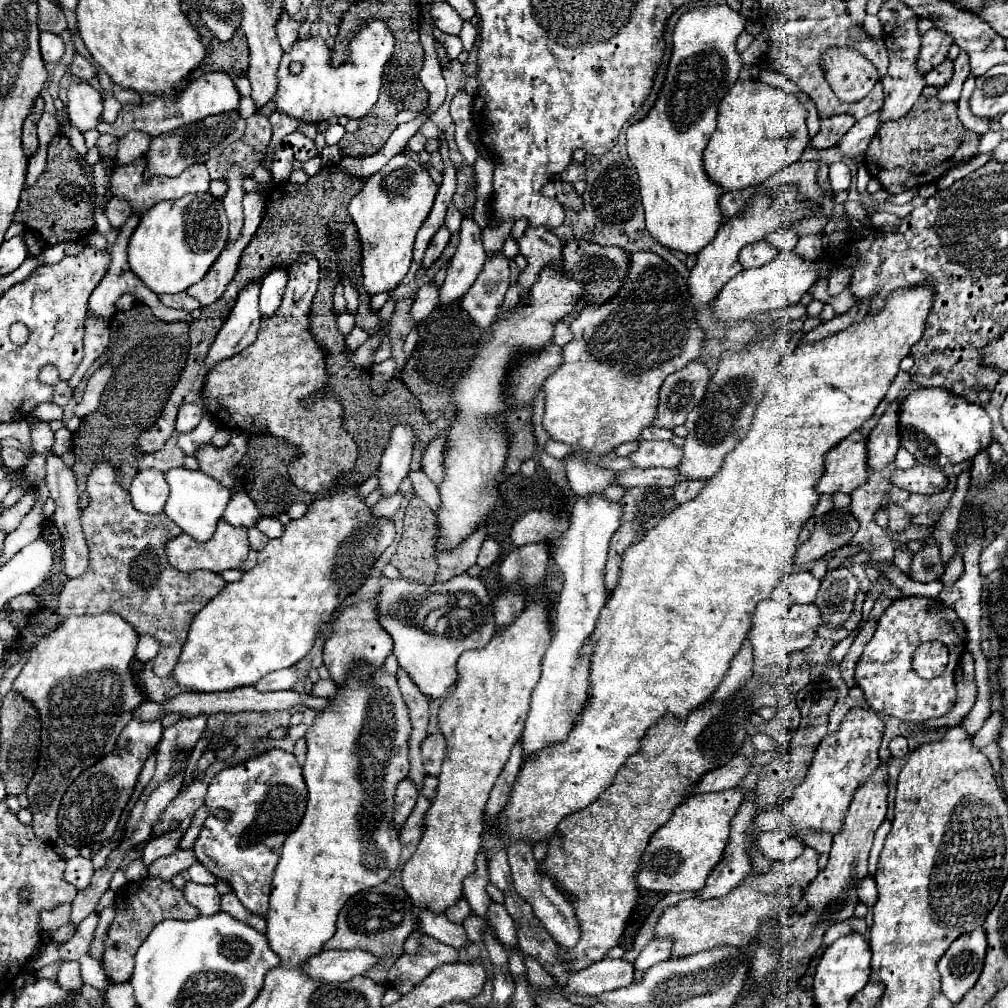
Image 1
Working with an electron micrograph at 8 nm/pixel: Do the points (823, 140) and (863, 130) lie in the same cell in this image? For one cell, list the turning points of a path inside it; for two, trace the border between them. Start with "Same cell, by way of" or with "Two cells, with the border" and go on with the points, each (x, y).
Two cells, with the border (836, 148), (840, 139), (857, 123), (857, 120)

